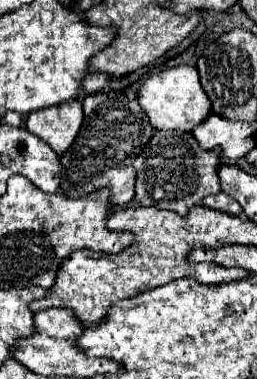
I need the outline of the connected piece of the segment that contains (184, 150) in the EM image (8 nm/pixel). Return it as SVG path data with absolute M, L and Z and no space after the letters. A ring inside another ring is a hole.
M155 131L149 145L133 161L133 167L137 169L135 199L141 205L171 209L179 215L185 215L189 213L191 207L201 205L207 195L215 195L221 191L219 165L221 165L221 149L213 151L201 149L193 133Z

